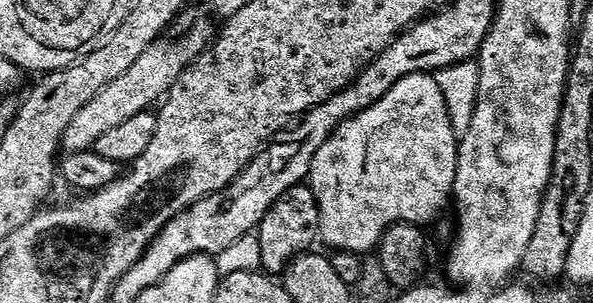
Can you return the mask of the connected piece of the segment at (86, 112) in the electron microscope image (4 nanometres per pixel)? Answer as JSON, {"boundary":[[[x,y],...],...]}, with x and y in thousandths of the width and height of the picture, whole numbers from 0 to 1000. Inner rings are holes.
{"boundary":[[[332,66],[300,132],[280,129],[277,139],[256,145],[248,165],[248,178],[239,178],[228,218],[207,244],[207,257],[187,271],[180,297],[160,310],[133,376],[126,376],[126,393],[120,399],[120,416],[113,416],[106,488],[110,502],[148,502],[180,442],[180,429],[189,429],[194,416],[202,416],[214,403],[214,389],[228,389],[228,376],[250,370],[283,307],[297,264],[307,251],[314,224],[341,185],[346,162],[359,142],[363,129],[361,69]],[[280,142],[280,145],[278,145]],[[266,327],[266,330],[265,330]],[[265,330],[265,333],[263,333]]]}

